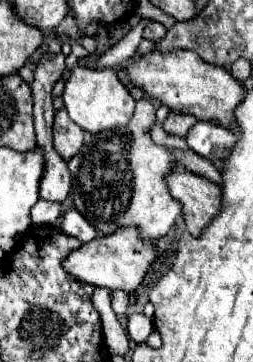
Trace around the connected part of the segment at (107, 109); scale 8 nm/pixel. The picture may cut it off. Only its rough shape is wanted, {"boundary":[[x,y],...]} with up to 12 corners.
{"boundary":[[76,66],[64,106],[98,134],[128,124],[134,98],[112,68]]}

